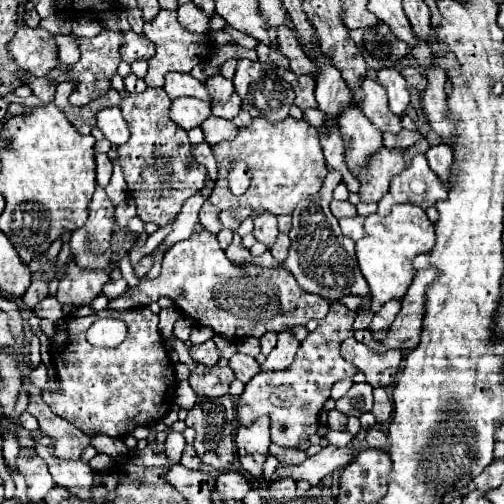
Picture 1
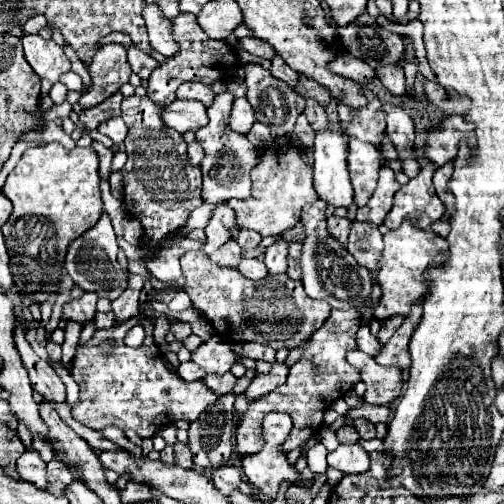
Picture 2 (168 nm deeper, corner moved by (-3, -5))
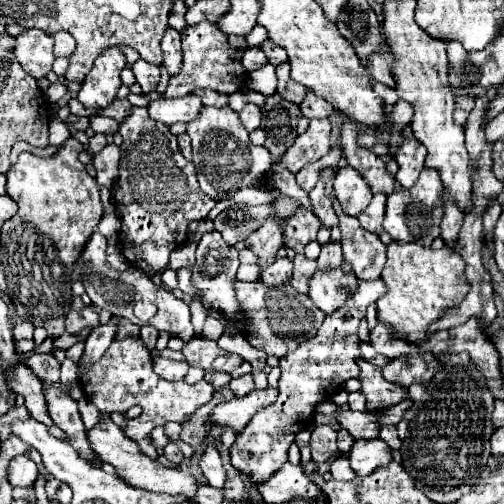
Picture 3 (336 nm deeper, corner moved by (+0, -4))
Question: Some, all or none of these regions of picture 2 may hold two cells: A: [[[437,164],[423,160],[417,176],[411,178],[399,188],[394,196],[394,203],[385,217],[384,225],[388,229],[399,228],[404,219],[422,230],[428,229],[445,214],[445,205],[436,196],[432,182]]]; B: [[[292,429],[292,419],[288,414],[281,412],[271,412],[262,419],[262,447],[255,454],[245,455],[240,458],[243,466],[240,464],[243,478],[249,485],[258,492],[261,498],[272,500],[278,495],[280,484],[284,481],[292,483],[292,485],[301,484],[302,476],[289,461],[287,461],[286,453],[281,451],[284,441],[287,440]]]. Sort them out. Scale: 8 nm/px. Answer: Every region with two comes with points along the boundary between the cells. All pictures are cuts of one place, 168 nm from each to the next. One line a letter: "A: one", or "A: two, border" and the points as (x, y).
A: one
B: one

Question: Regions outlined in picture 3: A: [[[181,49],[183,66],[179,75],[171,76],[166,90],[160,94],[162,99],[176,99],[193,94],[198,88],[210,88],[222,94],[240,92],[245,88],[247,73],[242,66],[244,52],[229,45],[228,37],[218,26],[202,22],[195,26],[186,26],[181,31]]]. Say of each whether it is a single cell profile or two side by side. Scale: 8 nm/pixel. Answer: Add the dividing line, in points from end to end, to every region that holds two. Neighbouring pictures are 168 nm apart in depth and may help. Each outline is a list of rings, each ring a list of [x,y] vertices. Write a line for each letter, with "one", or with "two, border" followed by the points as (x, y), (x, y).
A: one

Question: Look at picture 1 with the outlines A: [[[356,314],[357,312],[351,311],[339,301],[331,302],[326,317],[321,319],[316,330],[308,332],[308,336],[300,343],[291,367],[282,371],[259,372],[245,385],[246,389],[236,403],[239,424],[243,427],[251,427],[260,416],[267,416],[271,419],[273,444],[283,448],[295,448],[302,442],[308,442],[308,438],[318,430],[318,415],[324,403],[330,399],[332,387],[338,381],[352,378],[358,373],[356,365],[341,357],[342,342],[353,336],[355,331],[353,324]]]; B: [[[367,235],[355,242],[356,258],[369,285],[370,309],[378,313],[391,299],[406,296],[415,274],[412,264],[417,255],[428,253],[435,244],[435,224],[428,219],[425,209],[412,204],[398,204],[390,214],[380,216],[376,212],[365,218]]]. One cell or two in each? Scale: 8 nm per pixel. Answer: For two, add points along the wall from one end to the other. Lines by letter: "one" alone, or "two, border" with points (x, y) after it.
A: one
B: one

